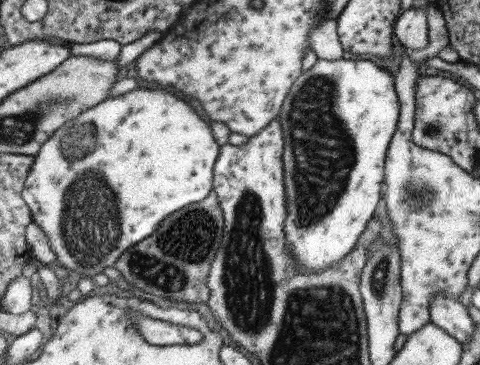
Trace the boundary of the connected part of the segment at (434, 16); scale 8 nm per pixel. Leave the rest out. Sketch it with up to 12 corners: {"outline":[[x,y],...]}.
{"outline":[[434,2],[425,8],[427,46],[403,53],[422,65],[448,45],[448,32]]}

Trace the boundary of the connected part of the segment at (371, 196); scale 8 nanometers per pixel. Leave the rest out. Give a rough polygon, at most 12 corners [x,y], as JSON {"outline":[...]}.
{"outline":[[317,59],[280,112],[287,248],[318,273],[380,202],[393,77]]}

